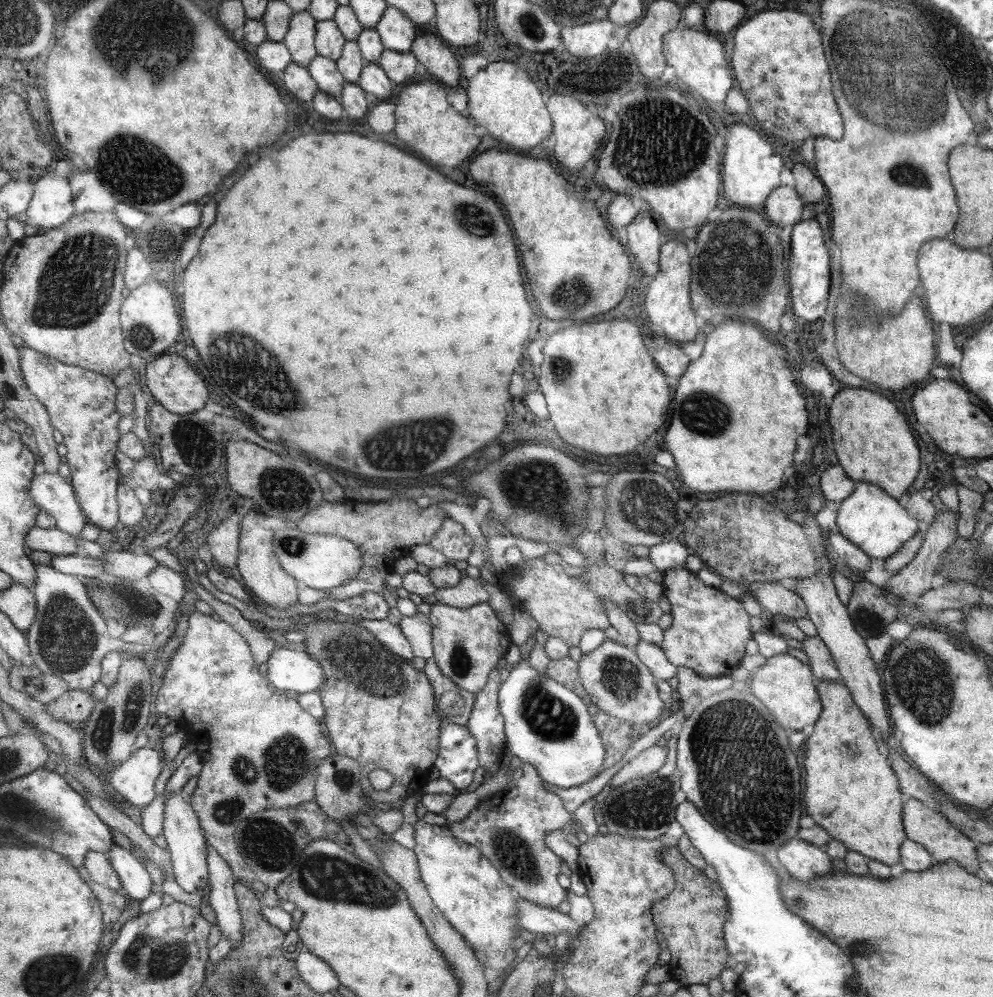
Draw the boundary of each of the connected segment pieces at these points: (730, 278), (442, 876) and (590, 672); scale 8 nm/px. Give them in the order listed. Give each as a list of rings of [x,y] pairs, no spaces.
[[[746,208],[724,210],[720,218],[706,224],[696,238],[694,288],[690,288],[690,292],[694,292],[694,308],[704,322],[718,324],[738,316],[754,320],[772,333],[778,332],[780,316],[786,312],[791,297],[780,238],[770,232],[762,216]]]
[[[422,819],[413,826],[416,841],[413,851],[420,864],[421,880],[428,886],[434,904],[441,909],[446,920],[465,937],[466,943],[474,948],[474,952],[481,950],[487,955],[486,966],[497,970],[496,979],[500,978],[516,956],[513,941],[520,935],[519,930],[522,928],[521,917],[518,916],[518,911],[521,910],[518,891],[506,884],[499,870],[477,845],[460,840],[446,826],[429,824]]]
[[[606,638],[597,650],[584,655],[579,663],[579,674],[591,700],[610,716],[626,720],[635,726],[648,726],[648,722],[656,721],[660,714],[664,714],[664,704],[658,696],[654,676],[636,658],[632,649],[628,650],[626,645],[620,646],[620,642],[616,644]]]

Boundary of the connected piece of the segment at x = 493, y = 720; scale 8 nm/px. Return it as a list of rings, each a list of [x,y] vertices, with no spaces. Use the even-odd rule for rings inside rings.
[[[510,664],[504,666],[504,668],[496,666],[495,670],[489,675],[489,679],[486,680],[486,686],[474,694],[474,697],[476,697],[474,708],[466,725],[477,741],[480,766],[485,769],[486,773],[488,772],[485,779],[498,776],[498,770],[500,770],[502,758],[504,758],[504,742],[506,742],[506,736],[504,736],[505,717],[502,716],[500,711],[500,690],[513,667]]]

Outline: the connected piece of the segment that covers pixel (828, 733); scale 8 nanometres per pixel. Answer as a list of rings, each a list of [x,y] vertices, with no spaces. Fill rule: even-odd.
[[[824,680],[818,684],[818,692],[820,693],[824,710],[821,712],[821,719],[817,720],[814,724],[816,730],[812,732],[812,736],[810,736],[808,742],[806,742],[806,748],[808,748],[808,752],[806,752],[808,756],[806,756],[806,760],[804,760],[804,768],[806,768],[806,812],[808,812],[808,814],[814,818],[814,822],[816,822],[818,826],[822,826],[832,838],[836,838],[836,840],[842,842],[848,851],[854,850],[860,852],[860,854],[867,856],[868,859],[872,858],[872,860],[884,862],[884,864],[888,864],[888,866],[900,864],[901,844],[905,842],[907,836],[904,834],[904,828],[902,828],[902,804],[904,804],[904,802],[902,802],[903,794],[900,794],[900,790],[898,790],[898,778],[896,778],[894,770],[890,768],[888,758],[878,752],[878,744],[876,744],[876,740],[872,738],[870,724],[868,724],[868,720],[864,718],[864,714],[860,712],[860,708],[858,708],[857,703],[853,700],[853,695],[849,687],[840,681],[833,682]]]

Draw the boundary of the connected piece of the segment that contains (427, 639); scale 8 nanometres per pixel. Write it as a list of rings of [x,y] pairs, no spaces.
[[[417,611],[415,616],[402,616],[398,626],[416,657],[425,661],[433,659],[433,624],[426,614]]]

